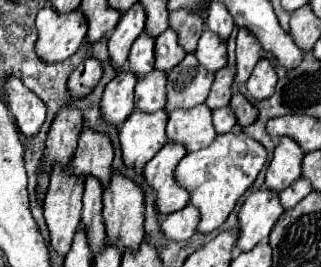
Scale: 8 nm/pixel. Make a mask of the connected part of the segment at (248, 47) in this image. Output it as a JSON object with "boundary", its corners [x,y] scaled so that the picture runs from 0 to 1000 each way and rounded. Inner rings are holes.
{"boundary":[[[745,105],[745,127],[738,127],[738,285],[726,307],[726,337],[738,337],[738,322],[751,307],[769,307],[769,292],[782,285],[807,217],[813,217],[813,165],[801,165],[801,142],[776,135],[776,120],[763,120],[763,105]]]}

